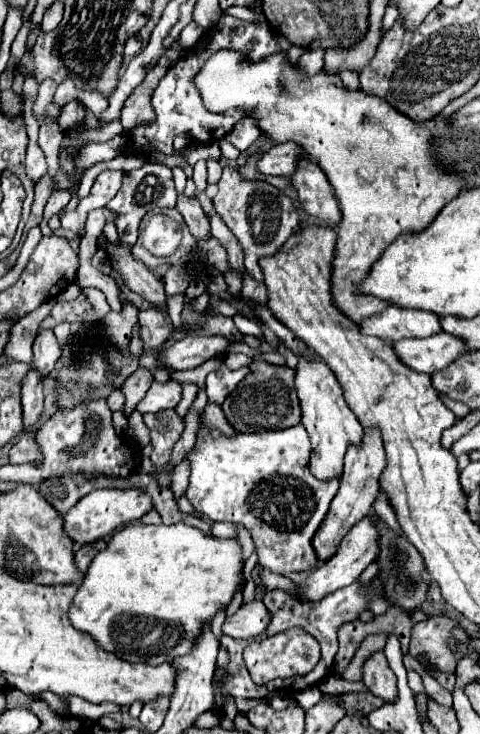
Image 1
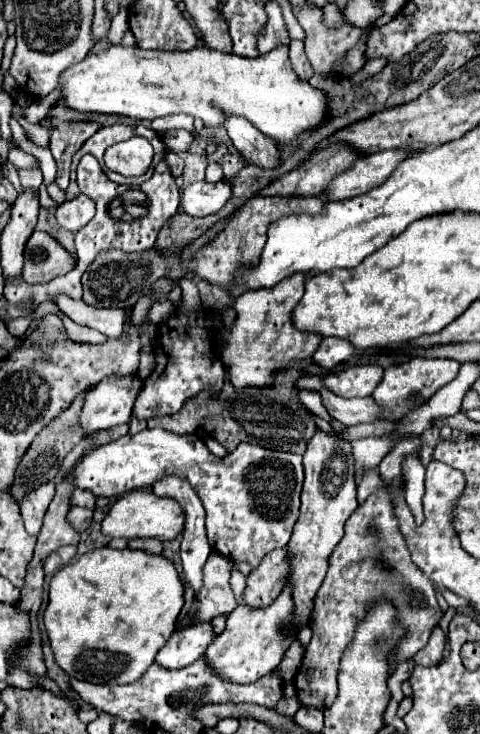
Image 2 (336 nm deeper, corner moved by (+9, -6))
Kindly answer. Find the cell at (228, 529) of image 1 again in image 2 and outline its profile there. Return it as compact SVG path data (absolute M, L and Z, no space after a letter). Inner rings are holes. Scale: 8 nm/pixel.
M286 586L270 606L264 608L248 608L246 604L236 606L226 620L224 632L218 634L216 640L208 646L206 658L220 676L232 682L238 684L256 682L260 676L272 672L280 664L284 652L296 640L298 634L292 626L292 612L294 612L294 600L290 586Z

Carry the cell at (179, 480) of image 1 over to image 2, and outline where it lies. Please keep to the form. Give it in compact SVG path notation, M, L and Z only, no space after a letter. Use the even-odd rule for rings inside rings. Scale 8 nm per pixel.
M136 538L136 540L130 540L128 546L130 548L144 548L146 552L152 552L152 554L162 552L162 540L156 540L156 538Z

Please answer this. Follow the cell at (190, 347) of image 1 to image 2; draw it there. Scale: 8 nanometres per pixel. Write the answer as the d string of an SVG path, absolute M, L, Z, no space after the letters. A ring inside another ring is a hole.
M138 374L110 376L94 386L84 400L80 426L84 434L130 422L130 412L144 380Z

